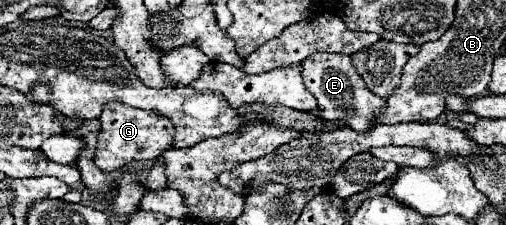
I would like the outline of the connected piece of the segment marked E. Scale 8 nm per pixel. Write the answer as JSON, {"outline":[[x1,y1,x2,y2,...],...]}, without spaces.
{"outline":[[315,52,309,58,305,58,301,66,303,66,303,76,305,76,305,86,317,98,323,118,345,120,349,128,355,132,367,132,371,128,373,116,385,106,385,100,365,88,365,82,361,80,361,76,357,76,357,70,353,68,351,56]]}

